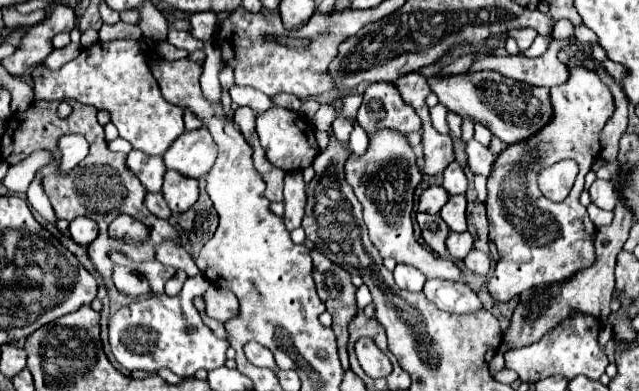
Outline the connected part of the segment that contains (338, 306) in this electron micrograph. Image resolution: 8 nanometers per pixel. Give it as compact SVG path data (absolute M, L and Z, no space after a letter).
M316 249L310 251L314 261L314 279L318 285L318 277L322 277L322 283L328 289L328 299L324 301L326 311L332 315L332 329L336 333L338 354L344 370L350 368L347 342L349 338L348 323L356 315L356 287L350 281L350 275L328 261L322 253Z

